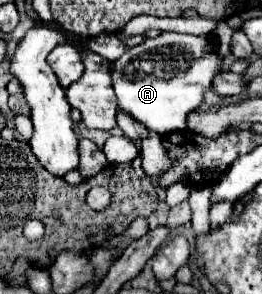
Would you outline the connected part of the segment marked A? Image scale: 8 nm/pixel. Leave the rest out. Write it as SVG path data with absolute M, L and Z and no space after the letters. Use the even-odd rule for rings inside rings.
M161 31L155 39L145 39L141 45L125 51L117 61L113 61L113 85L117 95L117 105L143 123L147 129L153 129L161 135L171 131L185 129L185 117L189 111L195 111L203 103L205 91L213 89L213 79L221 67L221 55L217 55L217 45L211 51L211 35L195 37L173 31ZM173 49L185 49L193 55L187 71L175 69L175 61L165 57Z

